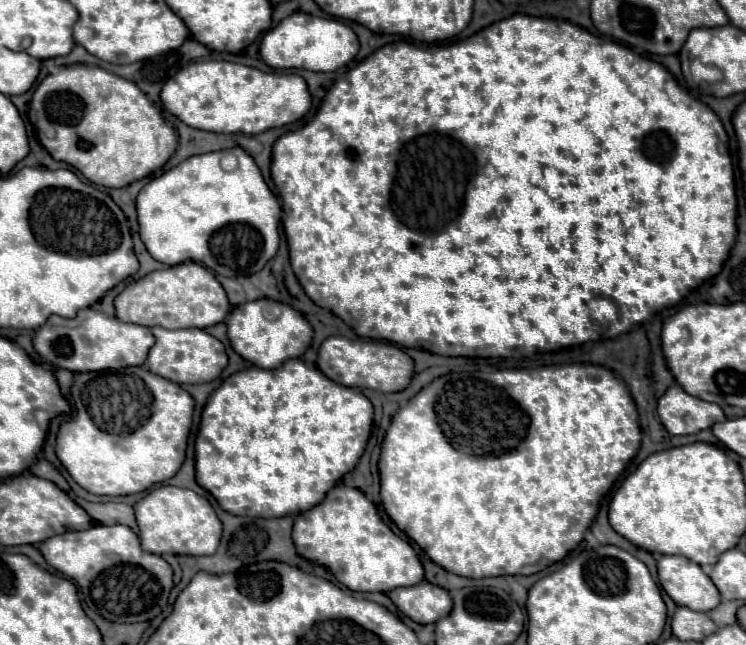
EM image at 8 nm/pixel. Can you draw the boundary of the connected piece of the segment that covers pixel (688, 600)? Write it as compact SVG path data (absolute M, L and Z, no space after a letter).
M663 555L657 563L659 581L667 595L693 611L713 611L721 603L719 589L713 585L701 565L679 555Z

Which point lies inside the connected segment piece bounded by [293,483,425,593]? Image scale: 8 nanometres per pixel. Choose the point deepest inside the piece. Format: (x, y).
(345, 533)

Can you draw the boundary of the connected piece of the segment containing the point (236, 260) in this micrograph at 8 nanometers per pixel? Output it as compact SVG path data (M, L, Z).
M233 147L237 167L225 171L221 167L223 153L189 157L139 191L139 233L153 259L165 265L197 261L217 275L249 277L261 271L277 253L281 219L277 197L267 187L251 155L241 147Z

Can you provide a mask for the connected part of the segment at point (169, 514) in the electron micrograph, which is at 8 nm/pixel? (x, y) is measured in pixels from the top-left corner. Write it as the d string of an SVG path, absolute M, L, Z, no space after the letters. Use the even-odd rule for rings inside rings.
M163 485L135 505L141 547L155 555L213 555L221 539L221 521L211 503L191 489Z

